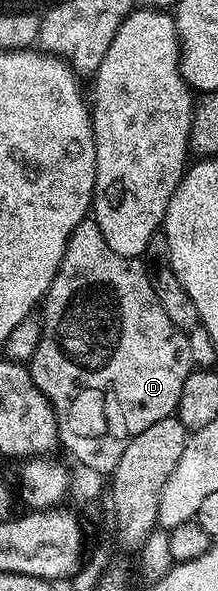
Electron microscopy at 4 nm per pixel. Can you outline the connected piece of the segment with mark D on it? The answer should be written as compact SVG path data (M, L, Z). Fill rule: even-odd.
M85 219L81 223L77 223L77 227L73 227L73 231L67 240L65 255L61 259L57 275L51 280L51 285L47 288L46 298L42 302L41 324L43 334L41 335L41 343L37 343L37 351L31 356L29 362L33 383L37 383L37 387L49 399L49 403L55 412L60 446L64 450L67 448L76 462L91 467L94 471L104 475L109 475L114 471L117 462L121 460L125 447L129 447L129 443L133 439L137 439L137 435L141 435L141 431L153 427L153 423L172 416L178 410L181 391L185 387L185 379L193 372L187 333L178 329L169 319L169 315L165 315L165 307L161 307L159 294L153 284L153 277L151 281L146 267L142 265L143 263L138 257L117 255L117 251L113 251L113 247L109 247L109 243L105 243L105 235L101 235L101 227L97 227L95 220Z

